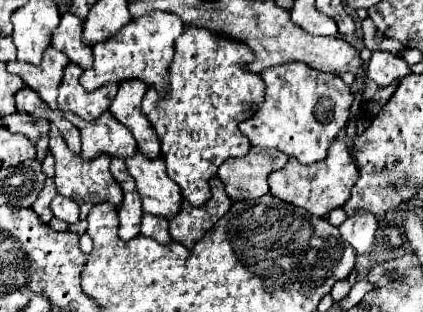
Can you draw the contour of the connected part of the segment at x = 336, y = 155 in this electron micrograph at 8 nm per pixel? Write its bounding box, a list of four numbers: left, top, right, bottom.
[269,138,359,216]

